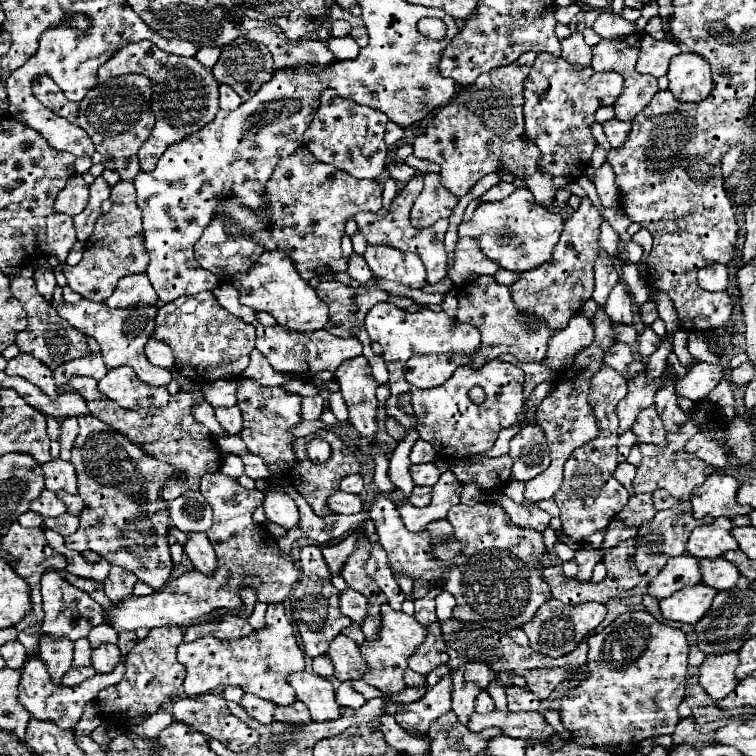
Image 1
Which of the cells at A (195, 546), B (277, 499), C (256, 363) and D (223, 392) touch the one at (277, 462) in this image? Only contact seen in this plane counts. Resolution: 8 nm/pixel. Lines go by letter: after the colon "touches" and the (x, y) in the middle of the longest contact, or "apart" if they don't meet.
A: apart
B: apart
C: touches (259, 384)
D: touches (236, 393)

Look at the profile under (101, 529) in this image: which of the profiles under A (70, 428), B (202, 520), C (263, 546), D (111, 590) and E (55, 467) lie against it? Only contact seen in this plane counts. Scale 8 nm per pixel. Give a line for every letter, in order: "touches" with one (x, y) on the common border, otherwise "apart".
A: touches (75, 438)
B: touches (168, 513)
C: touches (160, 587)
D: touches (126, 570)
E: touches (76, 475)

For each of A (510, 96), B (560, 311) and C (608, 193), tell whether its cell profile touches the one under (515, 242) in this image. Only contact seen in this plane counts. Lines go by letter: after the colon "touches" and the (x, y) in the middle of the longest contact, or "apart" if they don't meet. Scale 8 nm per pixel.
A: touches (536, 201)
B: touches (551, 252)
C: apart

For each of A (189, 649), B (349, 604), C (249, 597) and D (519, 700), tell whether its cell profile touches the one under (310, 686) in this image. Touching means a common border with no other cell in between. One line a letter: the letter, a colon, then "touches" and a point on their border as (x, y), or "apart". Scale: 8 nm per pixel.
A: touches (291, 685)
B: apart
C: apart
D: apart

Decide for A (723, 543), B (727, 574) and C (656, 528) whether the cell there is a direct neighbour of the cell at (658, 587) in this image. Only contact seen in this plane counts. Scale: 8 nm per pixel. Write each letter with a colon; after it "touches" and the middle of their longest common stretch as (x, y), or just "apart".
A: touches (693, 556)
B: touches (700, 571)
C: touches (665, 564)

